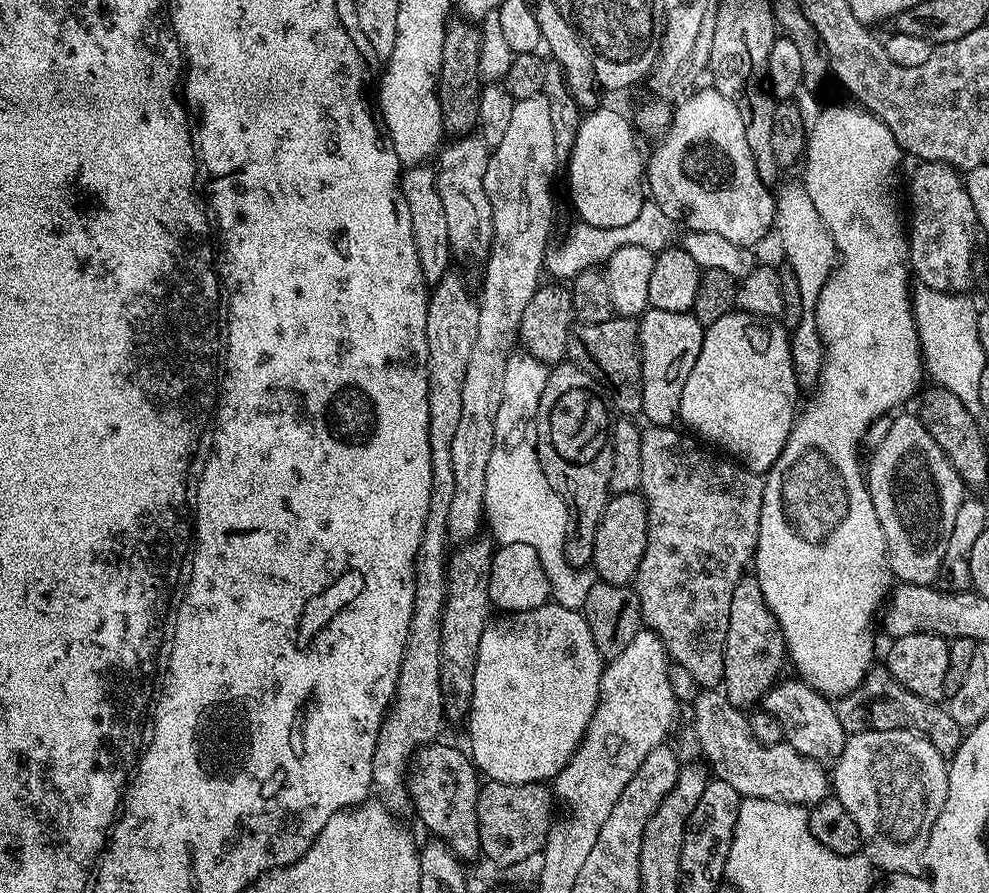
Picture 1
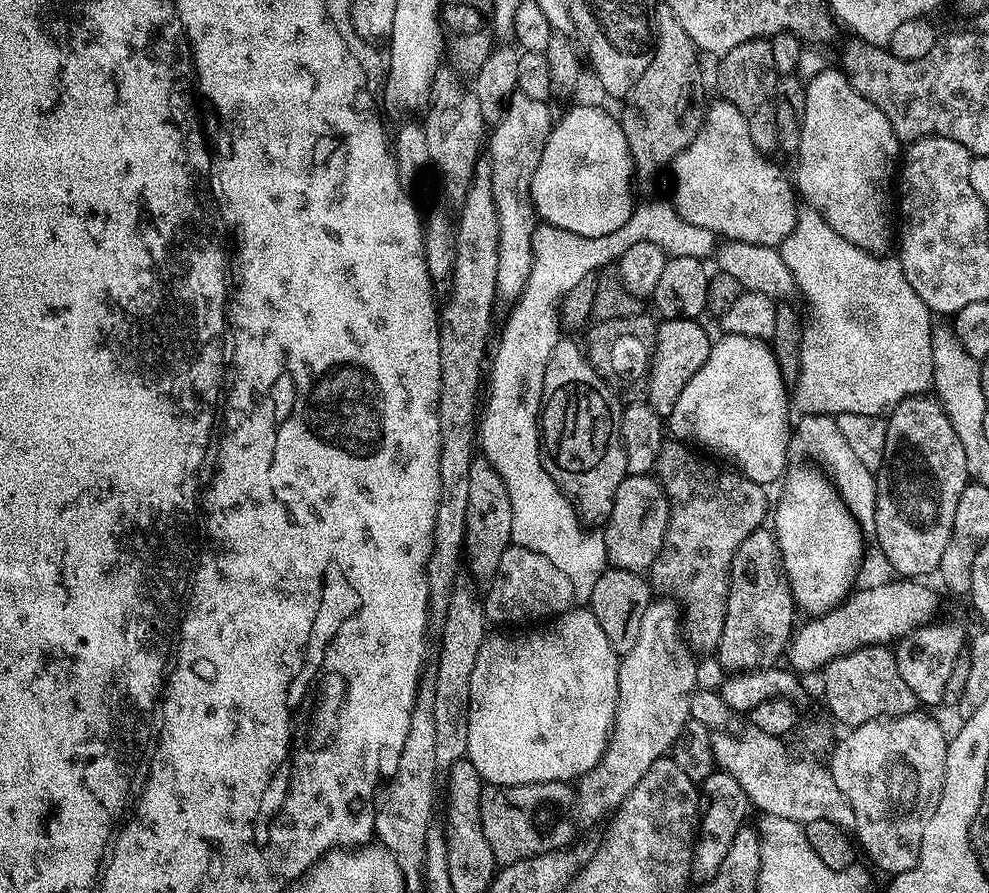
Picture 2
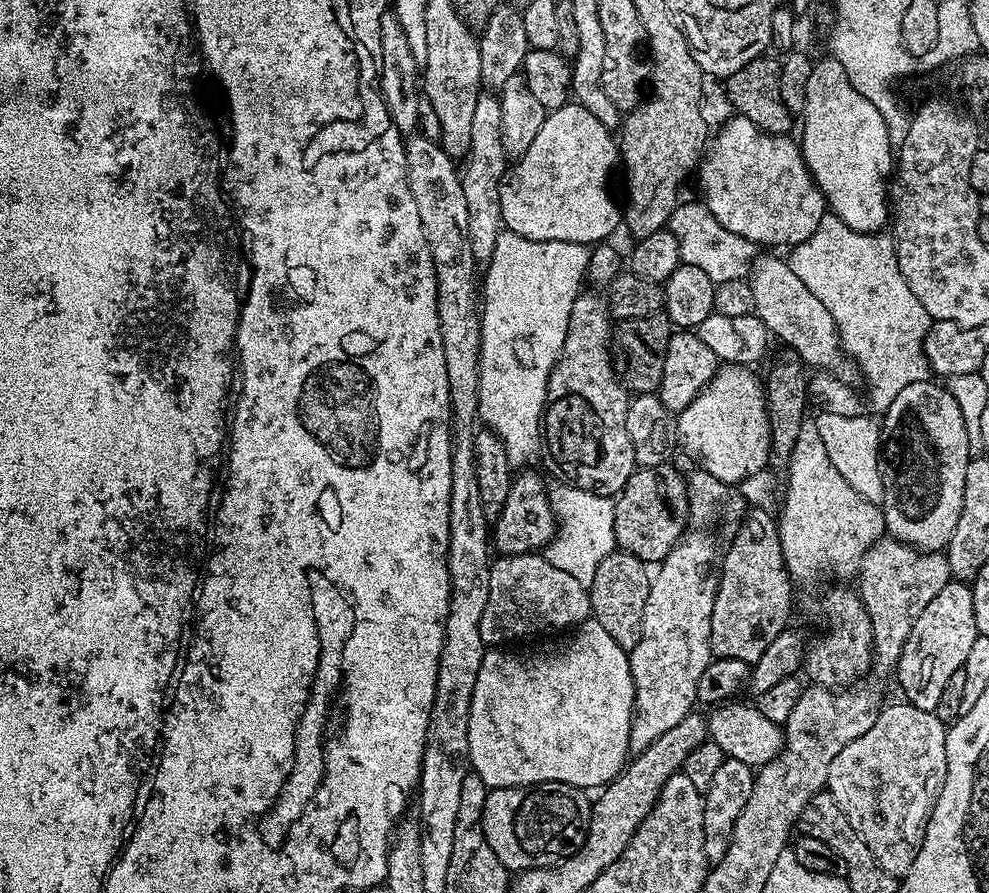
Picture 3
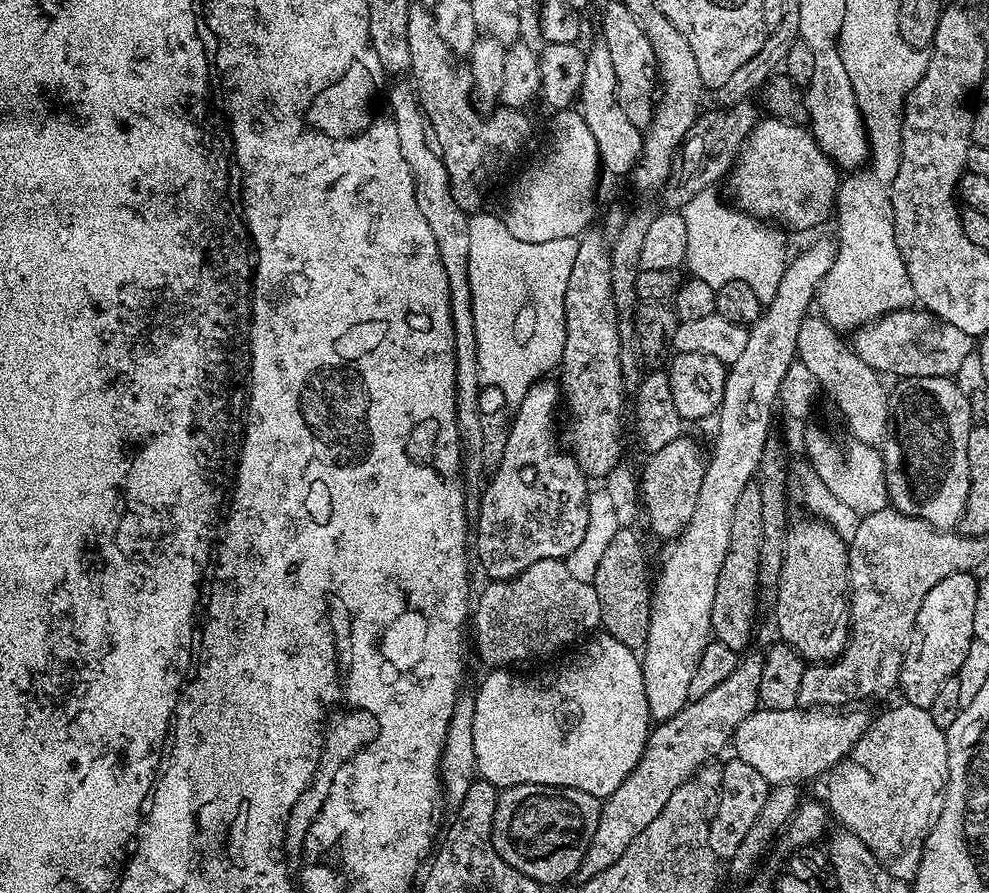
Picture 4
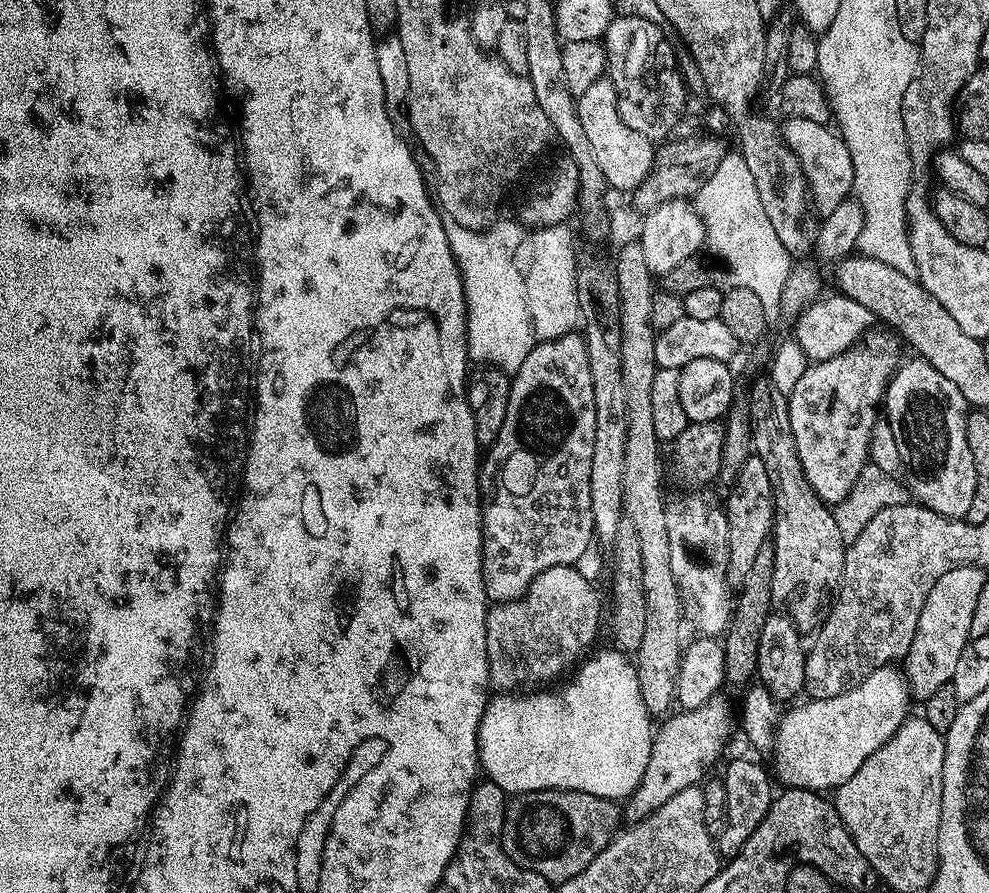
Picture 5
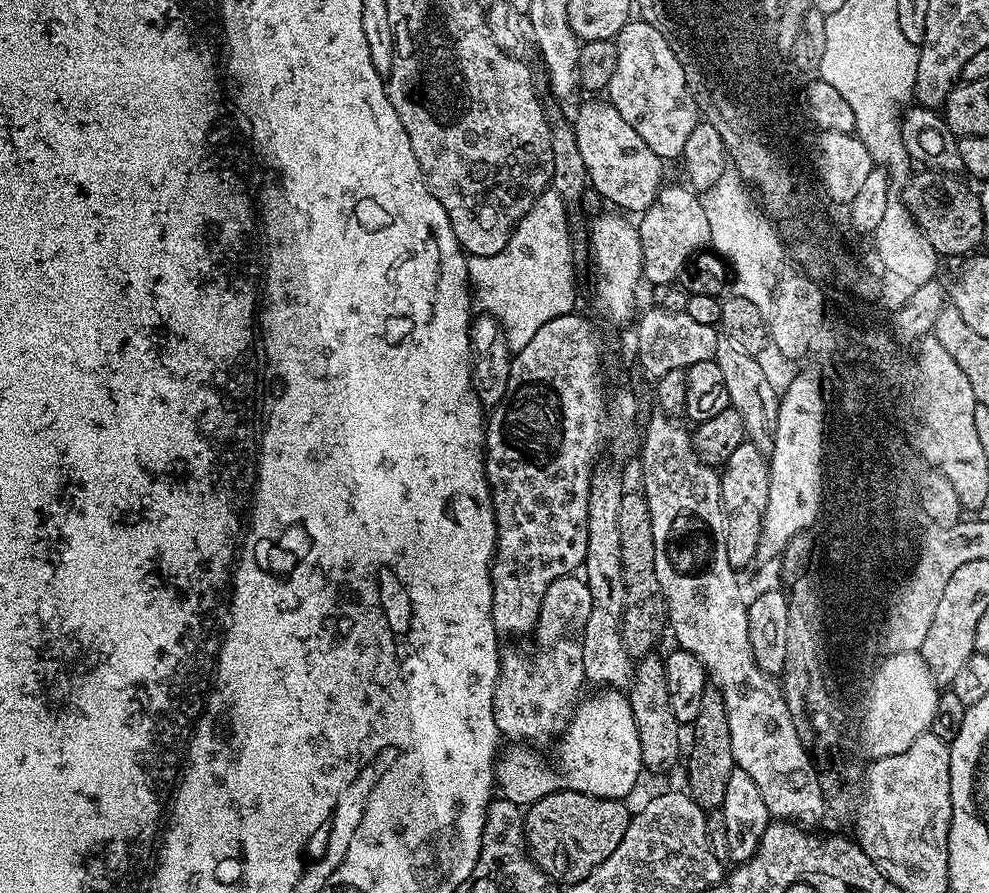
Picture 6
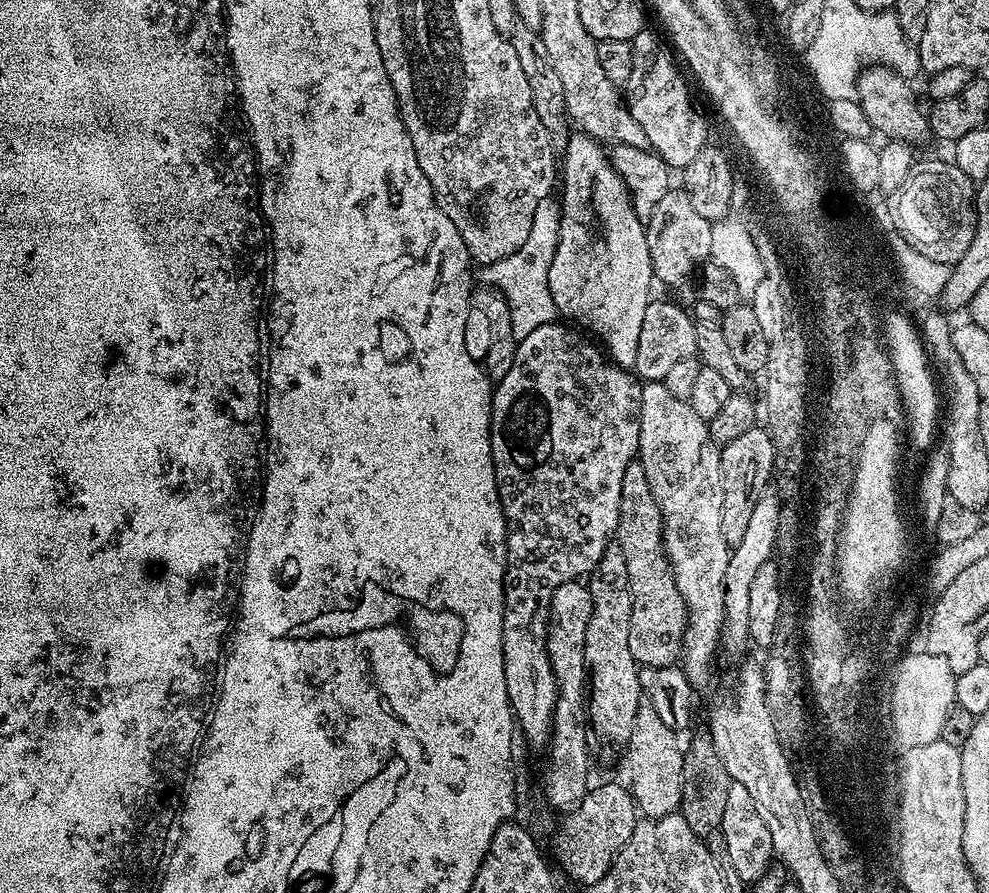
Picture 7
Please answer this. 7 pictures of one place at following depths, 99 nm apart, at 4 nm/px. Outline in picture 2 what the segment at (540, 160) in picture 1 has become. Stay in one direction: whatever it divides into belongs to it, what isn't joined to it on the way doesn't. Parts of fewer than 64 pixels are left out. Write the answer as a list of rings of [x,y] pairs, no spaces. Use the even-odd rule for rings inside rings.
[[[515,91],[506,106],[504,117],[491,129],[486,144],[487,161],[492,167],[494,210],[498,210],[498,286],[501,301],[515,302],[522,294],[532,269],[532,234],[538,227],[538,217],[532,205],[532,179],[538,170],[538,158],[552,132],[554,115],[549,105],[538,98],[526,98]]]

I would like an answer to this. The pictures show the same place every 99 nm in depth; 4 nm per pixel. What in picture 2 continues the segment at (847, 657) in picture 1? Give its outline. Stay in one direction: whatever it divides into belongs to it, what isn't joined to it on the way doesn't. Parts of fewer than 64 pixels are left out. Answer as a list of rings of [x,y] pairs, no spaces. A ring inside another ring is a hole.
[[[826,66],[818,74],[814,74],[805,83],[804,93],[806,94],[806,114],[802,118],[802,142],[800,143],[800,149],[794,153],[794,160],[796,160],[794,187],[802,197],[803,203],[807,207],[813,208],[818,216],[822,217],[829,226],[833,227],[842,238],[848,239],[854,246],[864,248],[869,253],[883,253],[887,249],[884,247],[891,240],[893,243],[894,240],[894,196],[893,193],[891,196],[888,191],[891,188],[893,191],[894,181],[898,176],[898,165],[902,160],[902,142],[894,134],[894,130],[890,126],[890,118],[886,118],[886,114],[882,114],[882,110],[878,110],[878,106],[874,106],[874,102],[870,102],[866,98],[862,98],[862,94],[858,94],[858,90],[854,90],[854,86],[839,67],[832,68],[832,66]],[[804,472],[787,473],[783,481],[784,489],[780,492],[780,501],[775,501],[774,511],[770,516],[771,527],[776,533],[778,550],[780,551],[780,566],[784,577],[792,591],[792,599],[799,611],[811,614],[813,617],[821,616],[831,611],[847,600],[861,575],[860,563],[864,560],[864,541],[866,536],[851,515],[847,506],[836,491],[825,479],[820,480],[812,474]]]

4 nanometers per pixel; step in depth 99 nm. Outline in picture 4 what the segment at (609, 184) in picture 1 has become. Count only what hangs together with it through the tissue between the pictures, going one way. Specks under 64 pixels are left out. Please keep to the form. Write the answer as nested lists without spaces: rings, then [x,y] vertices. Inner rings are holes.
[[[556,110],[551,115],[544,153],[513,182],[502,211],[506,230],[522,242],[554,242],[554,238],[579,237],[589,231],[591,224],[588,223],[596,212],[596,175],[602,172],[598,142],[594,142],[594,134],[590,134],[590,126],[586,126],[579,110]]]

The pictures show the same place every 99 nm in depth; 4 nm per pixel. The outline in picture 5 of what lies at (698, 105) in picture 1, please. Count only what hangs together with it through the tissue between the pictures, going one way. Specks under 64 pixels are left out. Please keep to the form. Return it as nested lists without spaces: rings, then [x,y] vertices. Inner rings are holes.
[[[793,116],[787,117],[782,124],[784,141],[800,160],[808,183],[810,199],[815,211],[821,217],[828,216],[830,210],[842,206],[842,202],[853,195],[854,162],[850,162],[850,150],[844,139],[830,129],[828,124],[810,122],[810,118],[794,118]]]

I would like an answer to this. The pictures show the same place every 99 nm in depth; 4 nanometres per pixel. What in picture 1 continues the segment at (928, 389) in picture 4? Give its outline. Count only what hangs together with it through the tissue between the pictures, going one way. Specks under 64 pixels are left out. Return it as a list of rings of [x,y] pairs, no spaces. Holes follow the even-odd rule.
[[[919,415],[912,416],[896,416],[893,419],[890,430],[887,431],[886,438],[882,442],[871,449],[872,461],[866,464],[866,483],[868,493],[874,502],[874,514],[878,514],[878,522],[884,531],[886,538],[886,546],[888,547],[888,567],[895,579],[902,584],[930,584],[935,585],[936,575],[942,566],[942,557],[946,554],[946,546],[950,542],[950,533],[954,527],[954,517],[958,515],[958,506],[966,498],[966,485],[960,479],[960,475],[954,470],[954,466],[946,458],[946,454],[942,450],[942,446],[938,446],[938,442],[934,442],[934,438],[930,436],[930,430],[926,430],[926,426],[921,422]]]

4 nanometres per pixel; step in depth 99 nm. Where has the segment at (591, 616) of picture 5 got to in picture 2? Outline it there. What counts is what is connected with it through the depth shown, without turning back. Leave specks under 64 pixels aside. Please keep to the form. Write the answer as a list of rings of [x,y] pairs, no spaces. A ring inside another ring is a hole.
[[[509,546],[506,554],[502,554],[492,583],[487,585],[482,596],[484,618],[489,625],[524,624],[527,620],[544,622],[567,612],[575,600],[570,578],[566,578],[566,574],[562,574],[562,570],[558,570],[550,558],[529,548],[515,546]]]

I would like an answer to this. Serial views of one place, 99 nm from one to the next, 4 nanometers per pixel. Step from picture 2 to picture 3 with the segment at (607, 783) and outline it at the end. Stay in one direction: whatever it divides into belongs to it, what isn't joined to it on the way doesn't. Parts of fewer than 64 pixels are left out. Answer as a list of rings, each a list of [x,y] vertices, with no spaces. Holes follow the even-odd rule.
[[[691,532],[673,546],[655,569],[646,594],[646,610],[642,610],[642,634],[628,657],[636,691],[628,743],[633,753],[646,750],[650,742],[662,738],[666,730],[678,726],[697,707],[698,678],[714,659],[710,618],[717,577],[708,573],[708,567],[712,559],[713,564],[717,559],[718,548],[716,552],[710,533]]]

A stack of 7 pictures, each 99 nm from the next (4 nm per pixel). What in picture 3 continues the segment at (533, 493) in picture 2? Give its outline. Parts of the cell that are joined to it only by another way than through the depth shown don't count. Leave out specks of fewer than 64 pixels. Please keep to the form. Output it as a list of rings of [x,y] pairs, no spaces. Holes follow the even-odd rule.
[[[703,202],[696,204],[677,203],[669,218],[666,228],[678,238],[678,250],[681,261],[690,266],[698,266],[698,270],[706,270],[713,282],[721,284],[731,280],[742,280],[749,275],[753,261],[758,256],[757,245],[750,243],[738,234],[730,234]],[[507,230],[501,231],[498,242],[494,246],[494,254],[489,258],[482,272],[482,311],[480,312],[480,389],[478,390],[478,402],[480,410],[478,420],[481,425],[487,426],[496,433],[497,438],[506,448],[508,460],[514,466],[528,466],[536,456],[536,451],[542,448],[542,421],[544,410],[548,403],[548,383],[550,374],[560,357],[562,346],[566,342],[566,330],[570,322],[570,310],[574,302],[580,296],[582,285],[588,275],[589,245],[578,242],[554,242],[553,240],[531,240],[522,238],[518,234]],[[560,482],[557,488],[548,488],[548,500],[552,504],[552,512],[558,525],[556,534],[546,549],[550,566],[558,566],[558,570],[566,570],[566,574],[578,578],[578,582],[591,586],[594,582],[594,570],[598,570],[598,562],[617,551],[614,534],[615,499]]]

